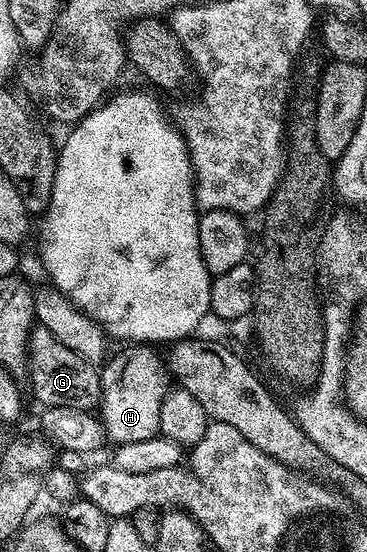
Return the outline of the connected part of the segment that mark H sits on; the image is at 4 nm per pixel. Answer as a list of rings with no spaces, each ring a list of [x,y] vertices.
[[[135,347],[139,348],[127,348],[116,356],[114,353],[101,368],[101,399],[97,412],[106,439],[117,446],[145,441],[160,433],[161,402],[169,391],[169,372],[164,363],[157,362],[150,347]]]

